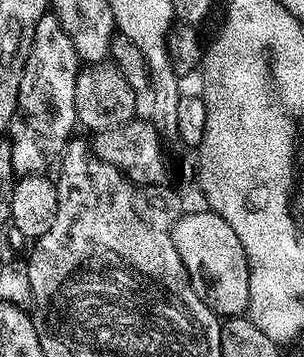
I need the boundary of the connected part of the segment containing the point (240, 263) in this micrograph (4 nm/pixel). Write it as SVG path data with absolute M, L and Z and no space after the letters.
M201 208L193 214L192 211L185 212L170 233L200 299L218 316L243 315L248 308L250 274L242 240L238 240L234 228L213 210Z

